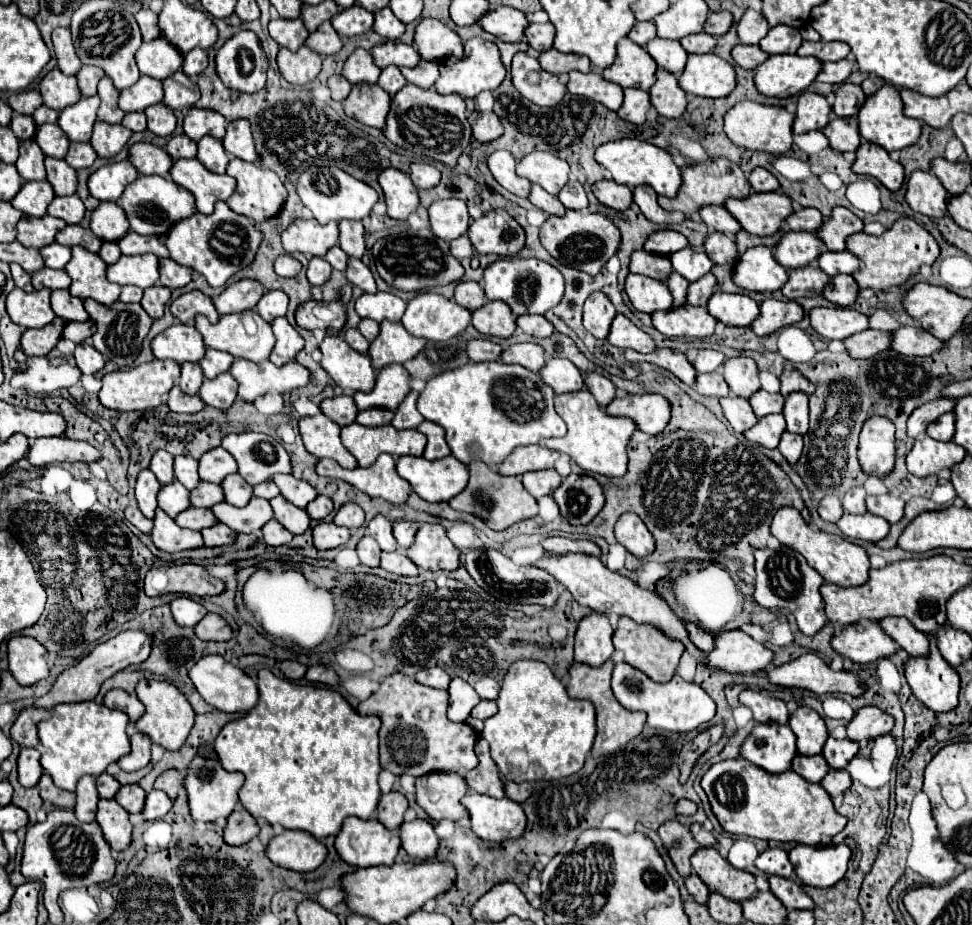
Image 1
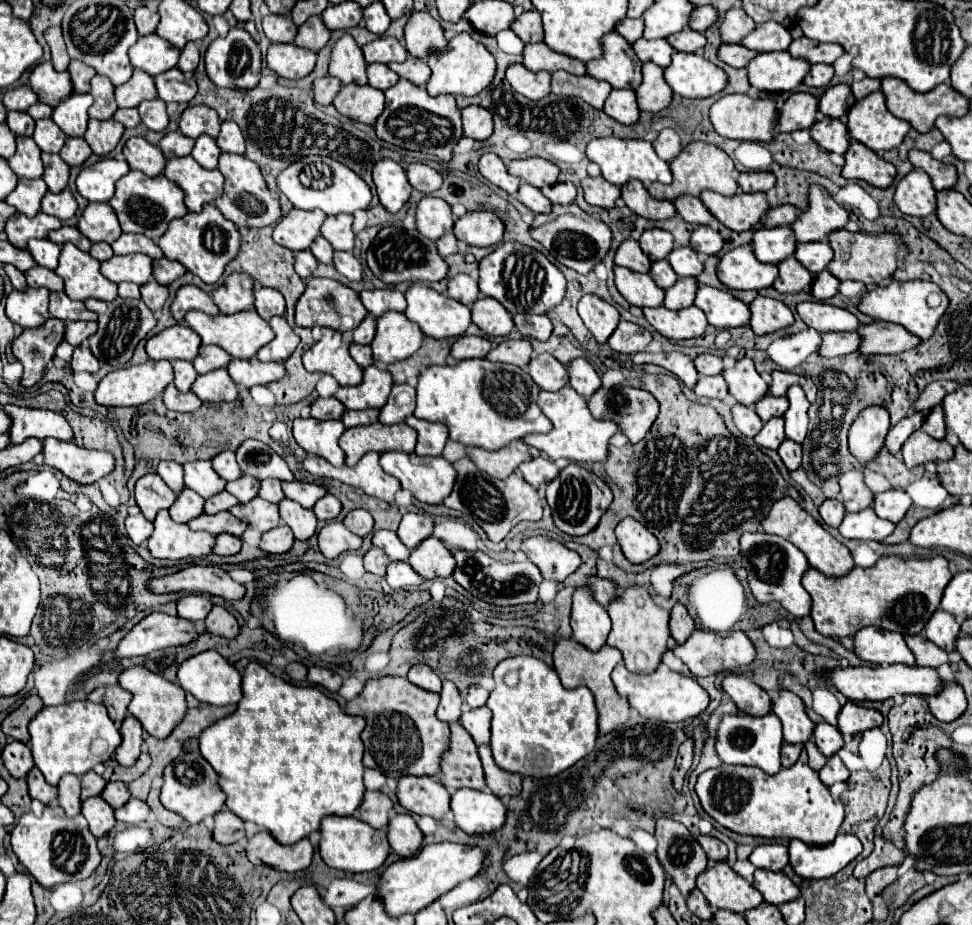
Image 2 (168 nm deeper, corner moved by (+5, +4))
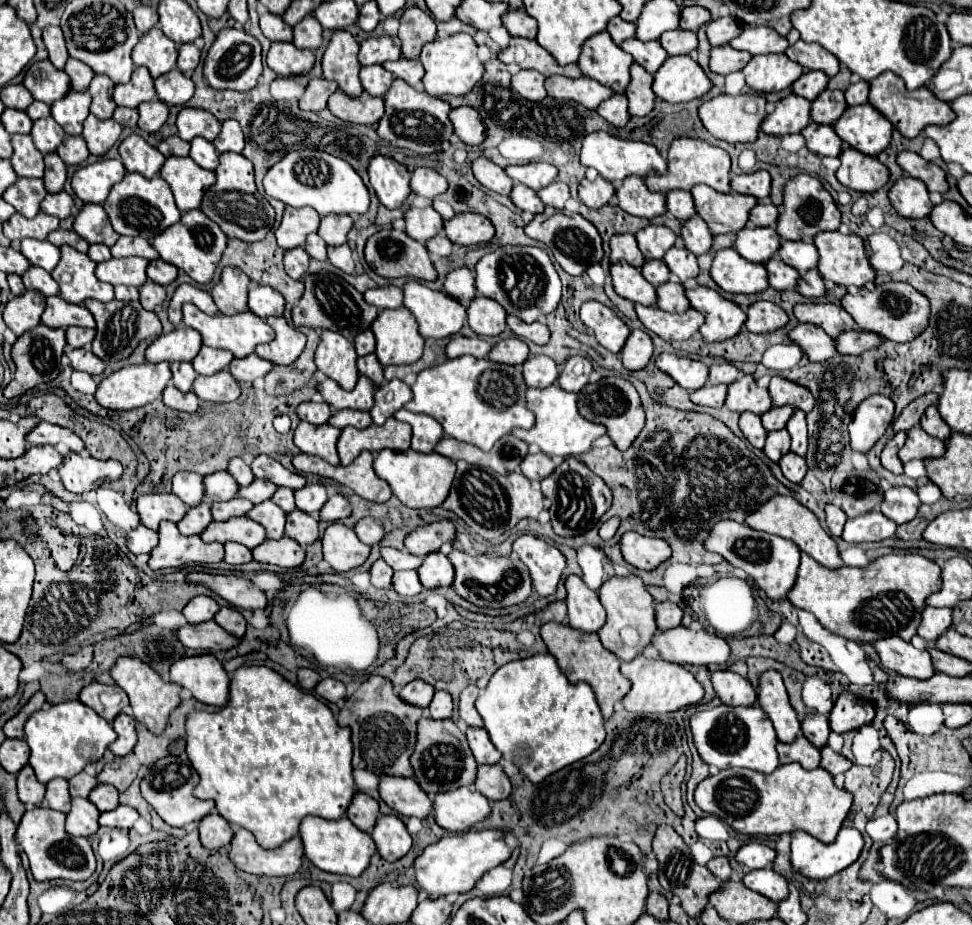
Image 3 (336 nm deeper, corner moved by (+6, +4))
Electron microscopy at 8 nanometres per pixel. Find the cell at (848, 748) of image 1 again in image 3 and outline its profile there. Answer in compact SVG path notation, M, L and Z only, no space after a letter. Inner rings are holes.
M819 714L805 716L805 720L801 722L801 732L813 746L823 748L827 744L827 736L831 732L827 716L819 716Z

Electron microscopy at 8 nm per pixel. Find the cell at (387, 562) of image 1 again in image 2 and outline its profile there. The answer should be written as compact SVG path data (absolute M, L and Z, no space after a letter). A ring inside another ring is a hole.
M390 562L388 574L384 578L392 588L412 588L424 580L408 562Z

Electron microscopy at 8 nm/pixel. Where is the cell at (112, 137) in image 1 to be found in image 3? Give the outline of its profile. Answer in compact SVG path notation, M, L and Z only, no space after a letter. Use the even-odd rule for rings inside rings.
M89 114L87 120L85 120L81 136L85 138L85 142L89 146L89 152L93 156L103 156L119 140L121 124L117 124L113 118L99 120L97 116Z

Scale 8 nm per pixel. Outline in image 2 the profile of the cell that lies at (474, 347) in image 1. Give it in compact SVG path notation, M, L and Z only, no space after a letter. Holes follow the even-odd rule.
M462 336L452 344L452 356L456 360L486 358L488 352L490 352L490 342L482 336Z

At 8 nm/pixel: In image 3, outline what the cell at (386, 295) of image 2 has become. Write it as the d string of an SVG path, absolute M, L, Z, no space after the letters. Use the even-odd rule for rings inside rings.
M389 284L389 286L383 286L383 288L371 288L367 290L365 294L365 300L373 306L377 306L379 310L385 310L385 308L399 308L403 306L403 290Z

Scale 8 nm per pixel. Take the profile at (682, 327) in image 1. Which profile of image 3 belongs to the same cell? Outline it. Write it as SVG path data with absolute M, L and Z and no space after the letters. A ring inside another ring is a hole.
M635 304L637 318L643 326L667 342L681 342L695 334L703 324L703 314L689 308L683 314L667 314L655 306Z

